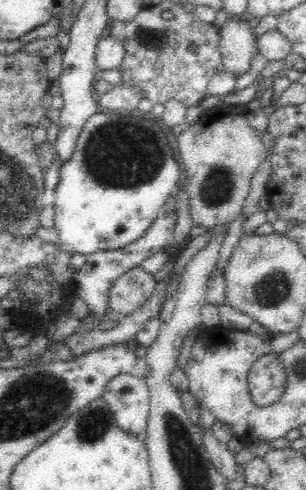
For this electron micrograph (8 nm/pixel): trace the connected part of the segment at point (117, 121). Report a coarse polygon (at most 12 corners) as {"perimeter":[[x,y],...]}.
{"perimeter":[[150,116],[85,121],[54,194],[84,256],[137,240],[180,187]]}

